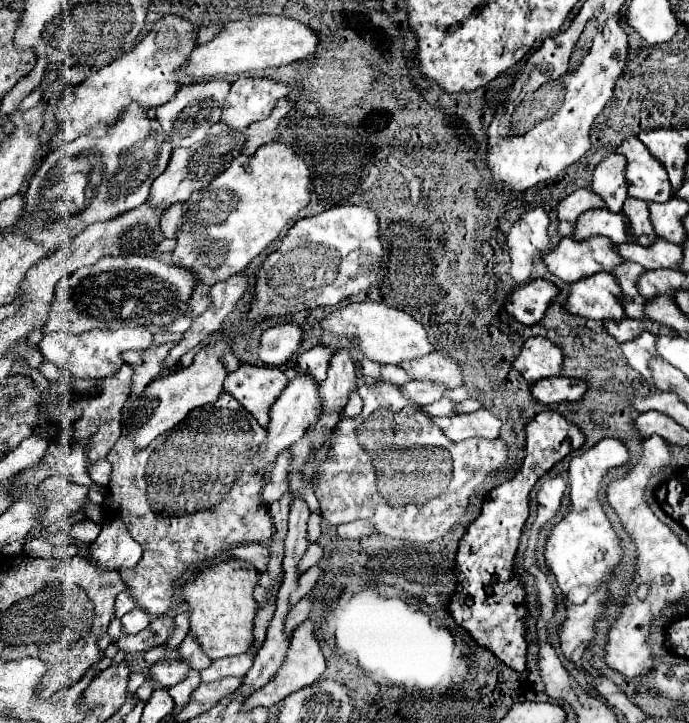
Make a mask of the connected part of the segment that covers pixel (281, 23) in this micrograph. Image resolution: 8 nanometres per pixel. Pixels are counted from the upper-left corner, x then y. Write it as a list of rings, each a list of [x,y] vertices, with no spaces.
[[[251,15],[227,23],[223,31],[207,45],[197,45],[189,57],[183,75],[191,77],[217,77],[217,75],[243,75],[263,71],[267,67],[289,65],[297,59],[313,55],[319,45],[317,33],[305,23],[285,15]]]

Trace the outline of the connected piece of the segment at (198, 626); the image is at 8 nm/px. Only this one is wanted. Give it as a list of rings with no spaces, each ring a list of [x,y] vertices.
[[[241,559],[223,561],[215,567],[203,569],[191,583],[183,587],[183,597],[191,611],[191,633],[203,645],[209,659],[247,653],[253,645],[253,619],[257,601],[253,591],[259,583],[259,571]]]

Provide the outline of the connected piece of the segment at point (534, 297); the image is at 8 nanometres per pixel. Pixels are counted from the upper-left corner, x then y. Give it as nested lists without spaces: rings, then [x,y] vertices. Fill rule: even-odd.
[[[545,279],[529,281],[527,285],[517,287],[505,301],[505,309],[523,325],[537,325],[553,299],[559,295],[559,287]]]

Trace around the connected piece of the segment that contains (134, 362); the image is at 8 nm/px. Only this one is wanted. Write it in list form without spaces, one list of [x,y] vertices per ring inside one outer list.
[[[165,343],[165,345],[153,345],[151,349],[145,351],[131,351],[131,353],[123,353],[123,361],[129,363],[135,369],[135,377],[133,377],[133,387],[129,399],[124,403],[122,415],[124,421],[129,417],[128,408],[131,403],[139,395],[143,395],[143,389],[149,381],[157,379],[163,371],[163,361],[167,359],[169,351],[175,347],[175,343]]]

